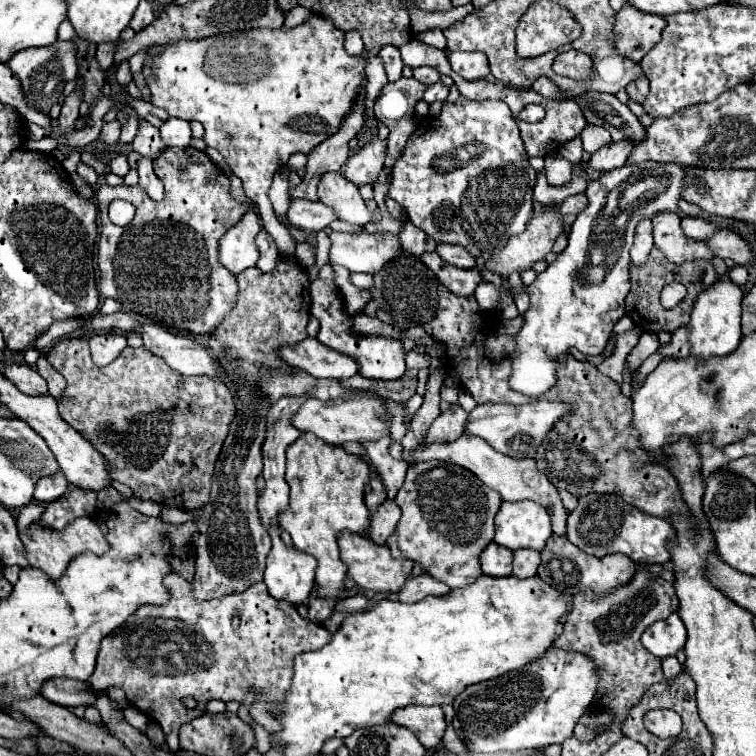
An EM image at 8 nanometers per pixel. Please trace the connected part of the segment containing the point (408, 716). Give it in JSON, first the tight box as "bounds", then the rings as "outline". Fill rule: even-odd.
{"bounds":[391,705,447,749],"outline":[[[409,705],[409,707],[397,709],[391,721],[397,725],[409,727],[427,749],[435,749],[441,743],[447,727],[443,709],[439,705],[433,705],[433,707]]]}

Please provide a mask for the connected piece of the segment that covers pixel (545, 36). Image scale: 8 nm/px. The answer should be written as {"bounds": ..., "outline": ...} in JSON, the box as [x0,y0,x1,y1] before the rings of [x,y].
{"bounds":[517,1,581,57],"outline":[[[535,1],[521,17],[517,27],[517,53],[521,57],[537,57],[557,45],[575,41],[581,25],[553,1]]]}

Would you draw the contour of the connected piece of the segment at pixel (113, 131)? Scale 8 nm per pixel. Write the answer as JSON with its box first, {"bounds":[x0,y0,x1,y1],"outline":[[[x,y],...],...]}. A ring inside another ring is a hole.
{"bounds":[101,121,121,145],"outline":[[[115,121],[113,123],[103,123],[103,129],[101,129],[101,141],[105,145],[115,145],[119,141],[119,133],[121,133],[121,125],[117,125]]]}

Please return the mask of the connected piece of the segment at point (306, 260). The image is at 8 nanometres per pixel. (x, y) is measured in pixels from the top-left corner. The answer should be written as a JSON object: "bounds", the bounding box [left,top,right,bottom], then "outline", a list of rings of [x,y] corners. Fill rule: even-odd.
{"bounds":[297,243,315,267],"outline":[[[299,243],[299,245],[297,245],[297,257],[299,257],[299,263],[301,263],[303,267],[309,267],[309,265],[315,263],[315,251],[313,251],[311,245],[307,245],[307,243]]]}

